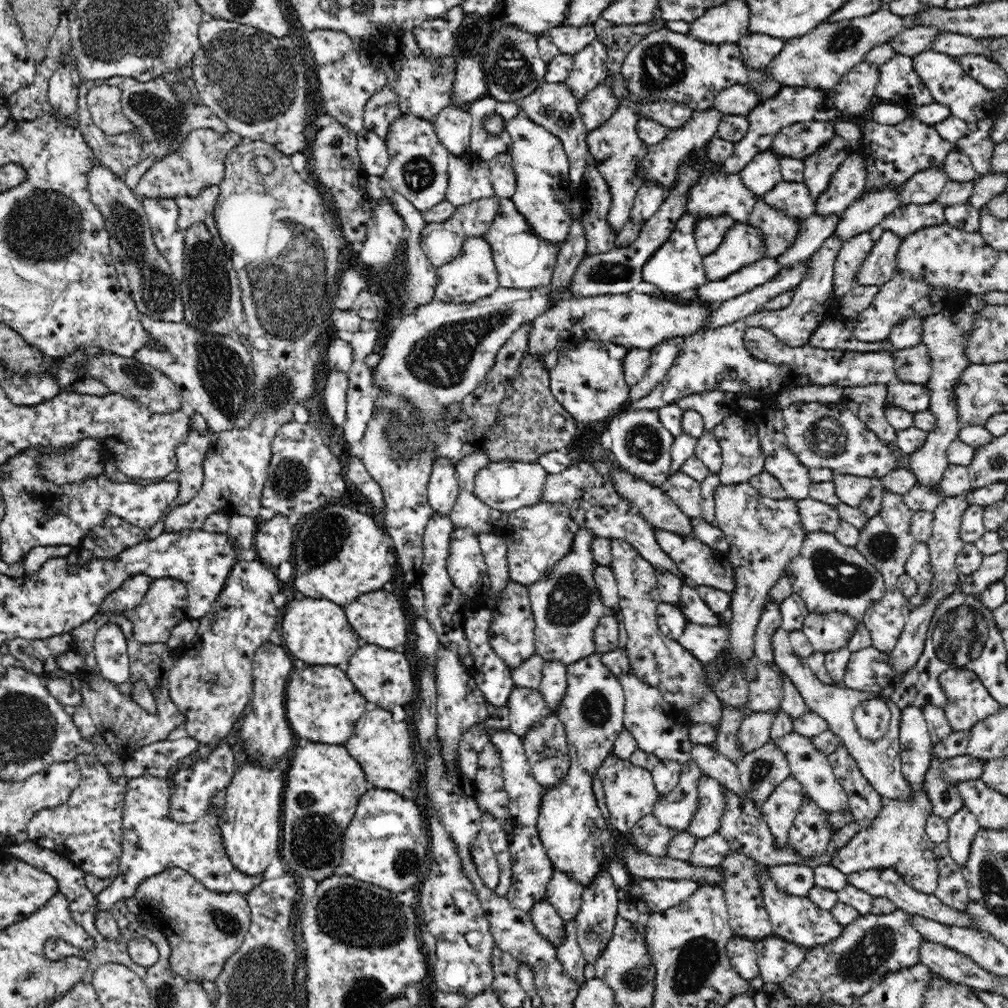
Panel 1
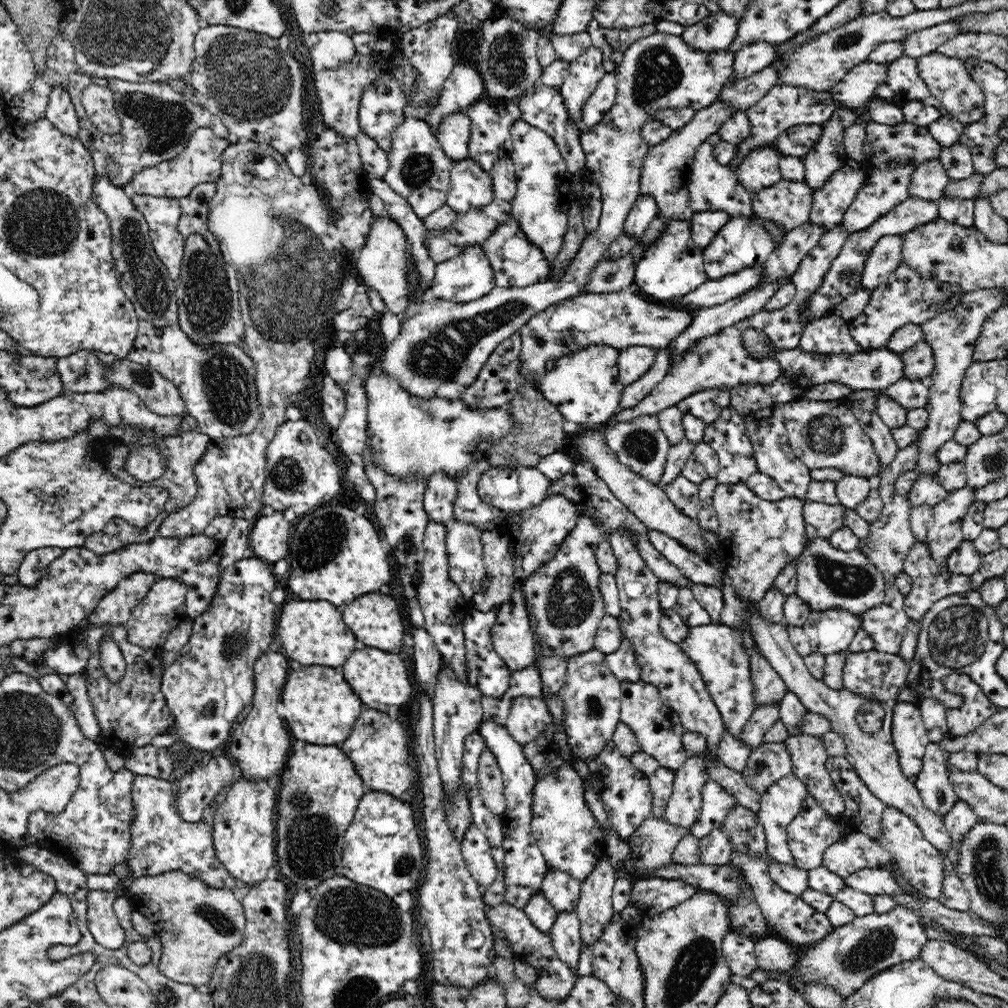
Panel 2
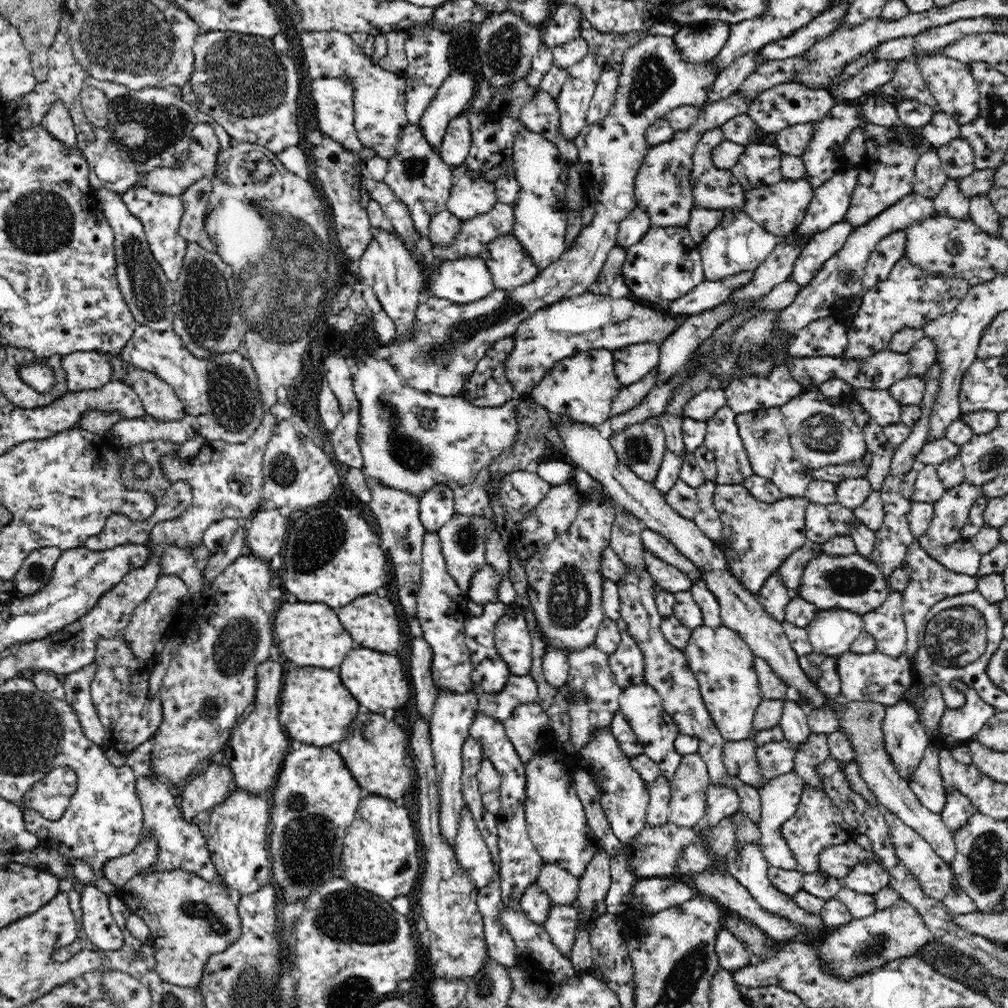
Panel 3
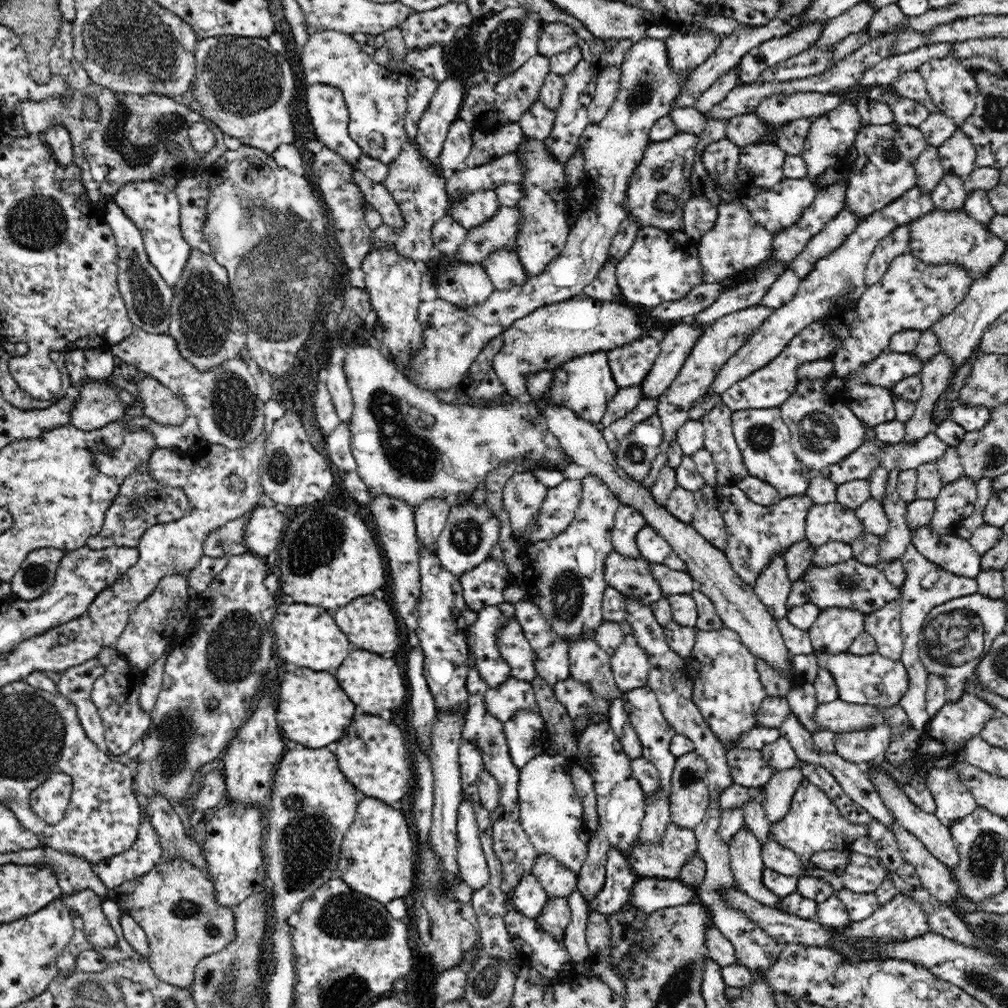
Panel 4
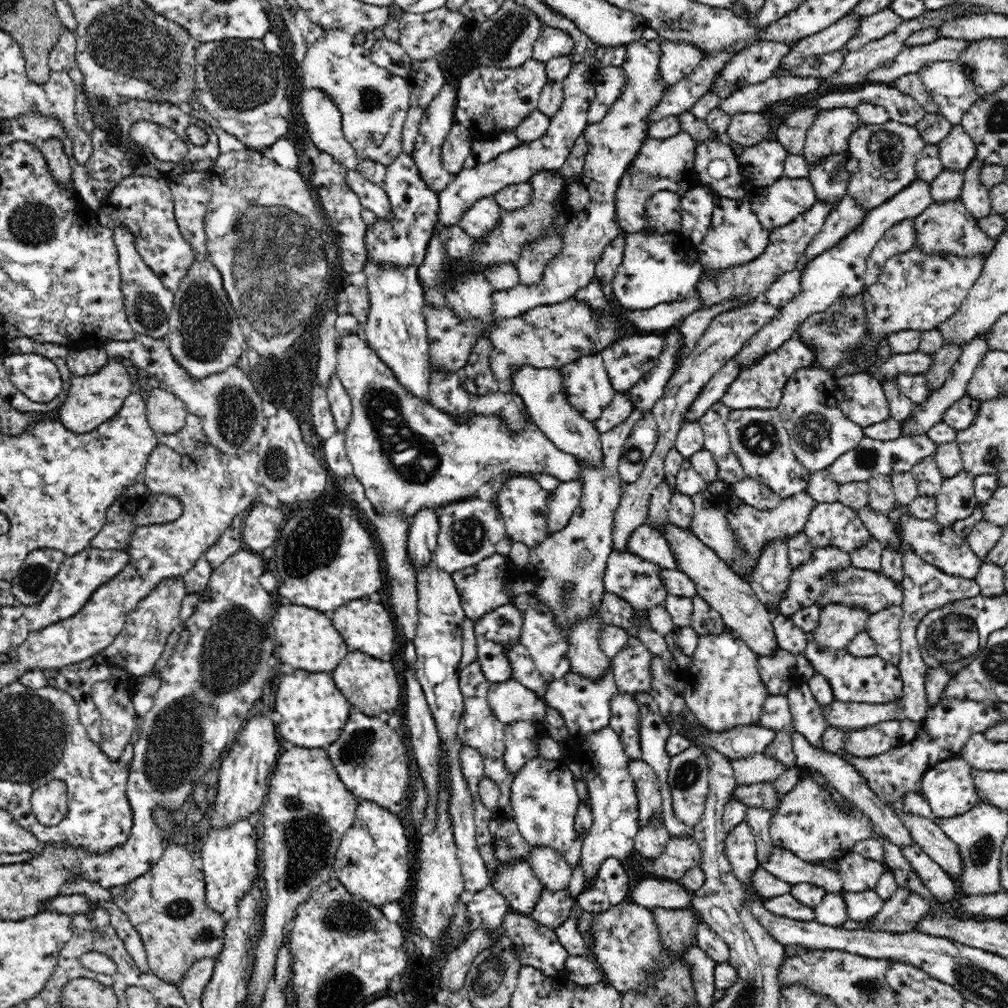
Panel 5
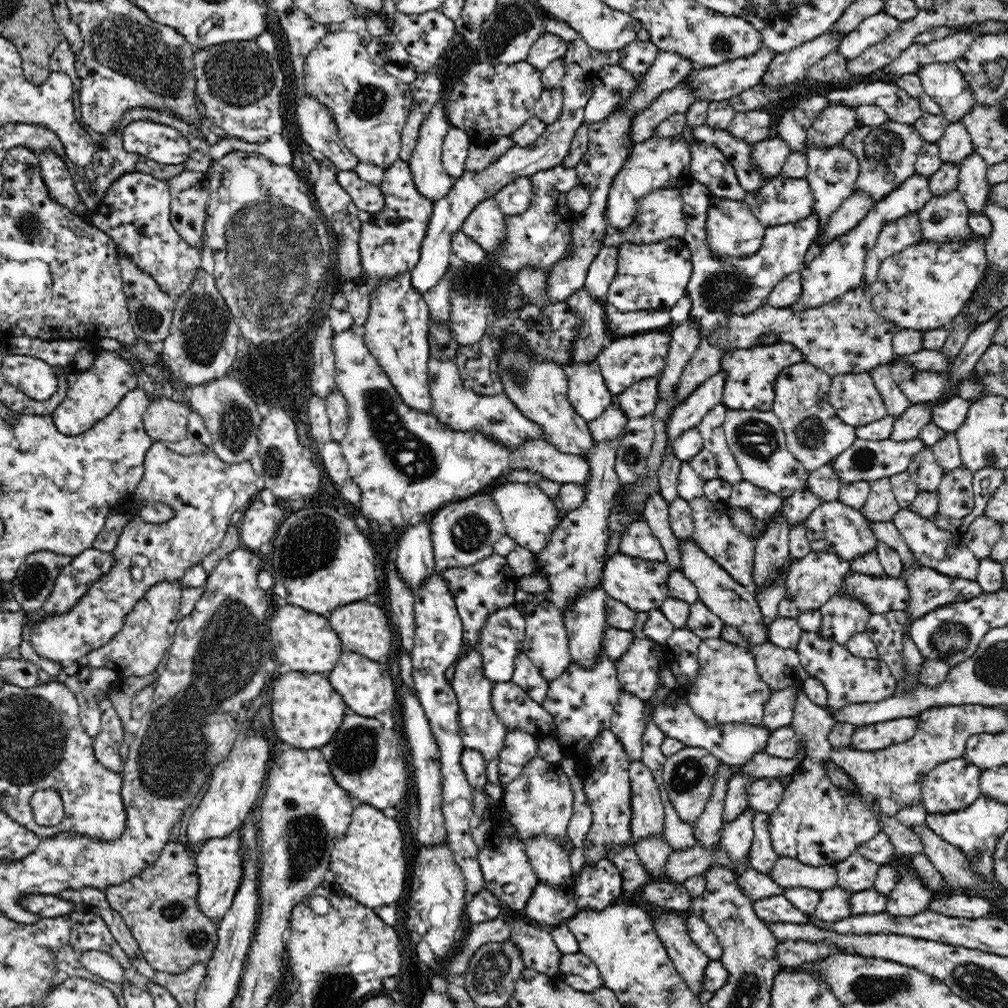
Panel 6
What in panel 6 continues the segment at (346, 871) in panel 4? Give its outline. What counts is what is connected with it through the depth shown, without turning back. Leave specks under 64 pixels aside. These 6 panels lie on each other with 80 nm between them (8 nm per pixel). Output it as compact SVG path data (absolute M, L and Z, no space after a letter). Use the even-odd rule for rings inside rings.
M356 803L356 807L351 814L351 823L347 831L340 840L336 841L331 852L330 868L335 876L335 883L341 886L341 889L354 900L368 908L377 906L388 906L397 900L400 900L406 882L406 858L404 857L404 838L400 831L400 826L394 818L388 818L382 810L378 810L369 804Z

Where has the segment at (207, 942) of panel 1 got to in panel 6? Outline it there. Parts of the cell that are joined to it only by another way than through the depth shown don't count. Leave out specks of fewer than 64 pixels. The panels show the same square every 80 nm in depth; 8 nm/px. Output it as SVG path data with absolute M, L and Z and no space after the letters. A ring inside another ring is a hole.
M168 843L160 856L148 867L143 868L140 874L119 885L105 888L105 900L122 915L124 923L130 929L132 937L138 943L145 960L157 972L177 975L184 973L194 964L208 963L218 942L218 924L203 915L196 904L199 889L197 868L192 858L186 853L187 846L182 843Z

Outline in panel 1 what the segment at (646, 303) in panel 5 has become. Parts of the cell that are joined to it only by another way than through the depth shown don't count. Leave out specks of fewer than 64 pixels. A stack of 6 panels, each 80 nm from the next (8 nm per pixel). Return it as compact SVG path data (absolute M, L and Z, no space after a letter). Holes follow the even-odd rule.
M688 212L682 215L676 221L676 226L670 233L668 240L652 254L652 257L642 267L643 281L660 288L660 297L672 294L682 299L708 281L704 272L703 256L700 255L696 247L693 233L696 221L697 219Z

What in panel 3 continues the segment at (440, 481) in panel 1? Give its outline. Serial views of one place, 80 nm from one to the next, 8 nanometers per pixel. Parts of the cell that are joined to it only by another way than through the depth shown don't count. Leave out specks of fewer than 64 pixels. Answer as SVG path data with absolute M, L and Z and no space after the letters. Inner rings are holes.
M435 485L419 500L420 523L426 533L439 533L456 513L452 489L446 485Z

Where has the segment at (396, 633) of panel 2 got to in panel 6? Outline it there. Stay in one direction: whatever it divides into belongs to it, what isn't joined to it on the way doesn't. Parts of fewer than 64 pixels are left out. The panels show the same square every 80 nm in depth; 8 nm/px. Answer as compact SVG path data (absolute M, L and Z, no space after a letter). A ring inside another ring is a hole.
M366 599L358 600L356 604L346 604L346 606L335 608L328 619L343 644L343 650L361 654L374 661L390 654L390 650L392 650L392 628L390 628L390 622L384 614L384 610L378 605L370 604Z

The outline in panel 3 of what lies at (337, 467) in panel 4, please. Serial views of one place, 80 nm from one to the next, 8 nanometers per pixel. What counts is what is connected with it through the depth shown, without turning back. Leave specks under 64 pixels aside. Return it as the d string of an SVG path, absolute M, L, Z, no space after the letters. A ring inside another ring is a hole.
M356 400L350 412L342 416L340 424L329 434L334 459L349 468L362 469L364 466L360 453L359 426L359 402Z

